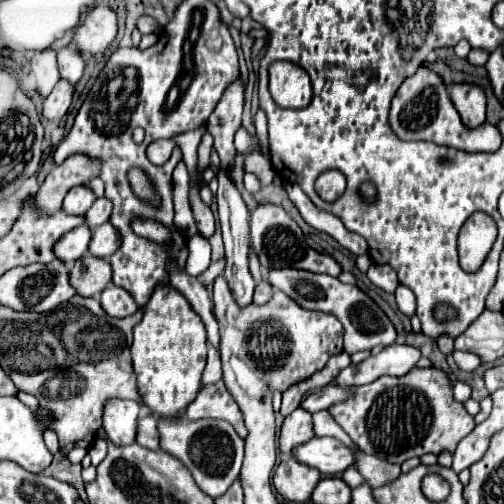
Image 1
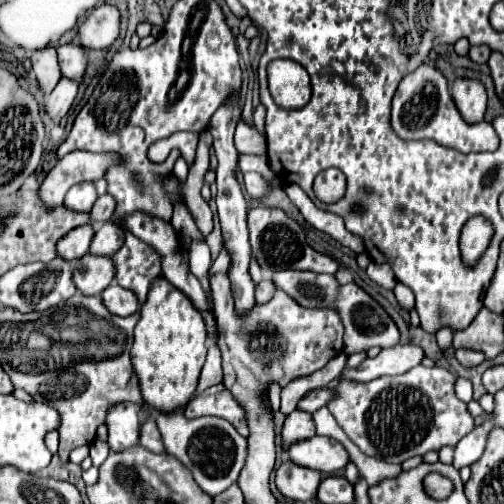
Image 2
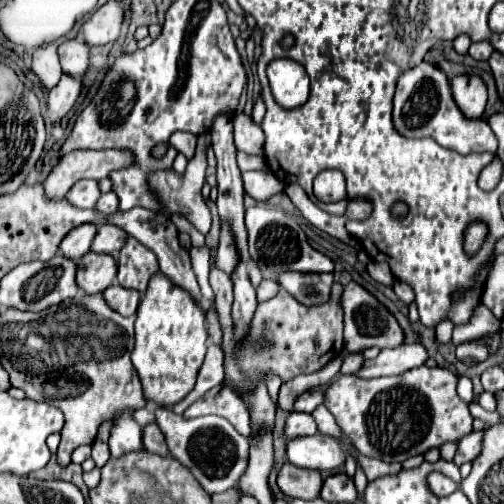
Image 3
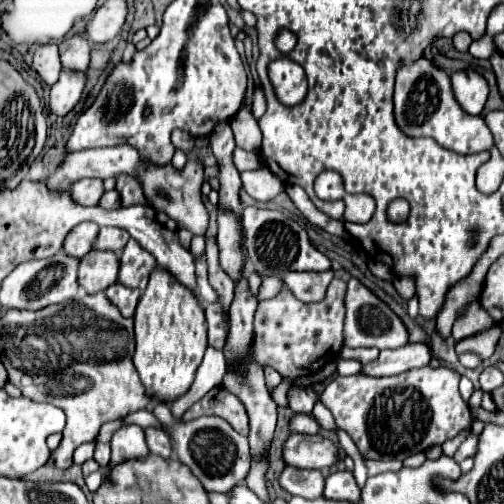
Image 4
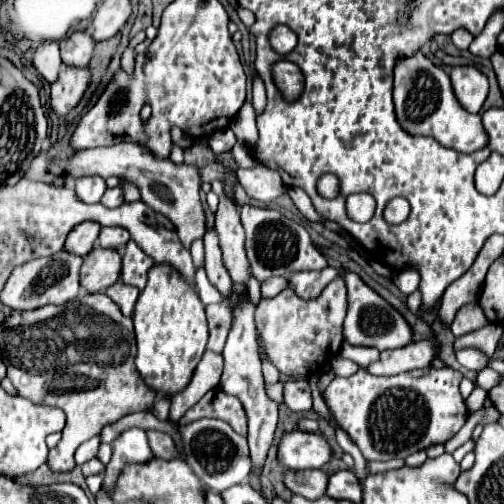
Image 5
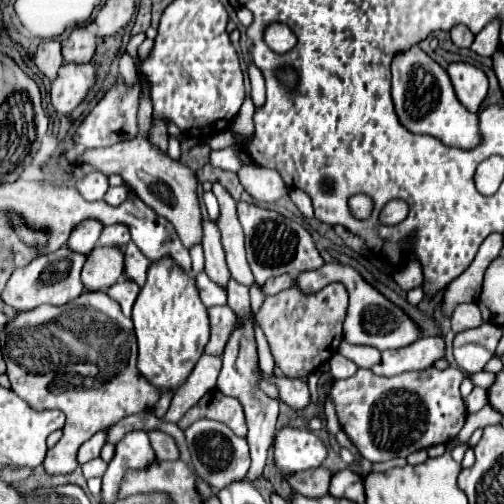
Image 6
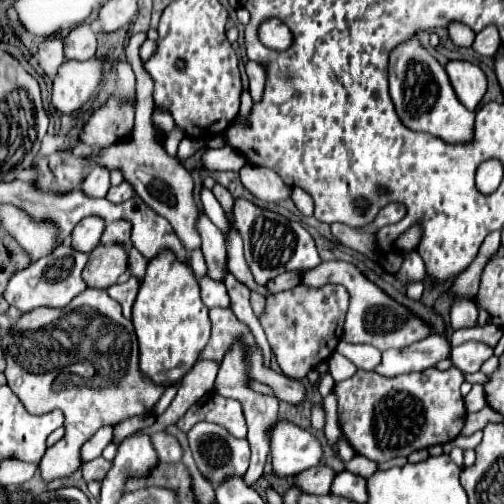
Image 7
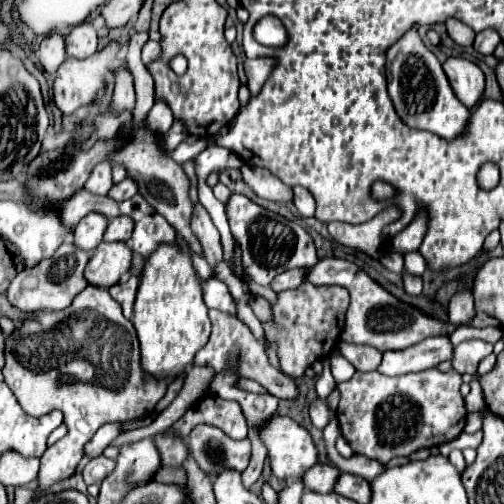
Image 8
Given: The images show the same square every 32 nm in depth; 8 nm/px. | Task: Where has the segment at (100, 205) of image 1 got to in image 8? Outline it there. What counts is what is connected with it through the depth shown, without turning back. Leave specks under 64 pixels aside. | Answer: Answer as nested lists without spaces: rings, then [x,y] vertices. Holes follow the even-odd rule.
[[[124,178],[122,182],[112,186],[112,192],[108,192],[108,196],[114,196],[116,200],[126,200],[126,198],[132,198],[136,192],[138,192],[136,182],[132,178]]]

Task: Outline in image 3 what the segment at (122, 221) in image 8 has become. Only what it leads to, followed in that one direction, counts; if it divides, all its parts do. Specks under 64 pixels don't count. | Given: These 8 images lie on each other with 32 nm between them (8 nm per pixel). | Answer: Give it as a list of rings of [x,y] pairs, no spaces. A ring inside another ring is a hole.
[[[104,224],[98,228],[98,234],[92,242],[92,250],[116,256],[120,252],[120,248],[126,244],[126,240],[128,240],[128,234],[124,230],[110,226],[110,224]]]

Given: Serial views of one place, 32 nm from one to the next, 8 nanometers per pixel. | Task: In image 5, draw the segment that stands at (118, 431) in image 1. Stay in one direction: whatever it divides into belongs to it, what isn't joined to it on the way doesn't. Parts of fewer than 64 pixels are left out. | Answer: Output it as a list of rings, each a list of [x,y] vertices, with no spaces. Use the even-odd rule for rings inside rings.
[[[130,428],[126,430],[122,436],[118,436],[114,440],[114,454],[112,460],[106,466],[104,472],[104,492],[108,496],[112,496],[112,492],[116,490],[116,482],[124,470],[124,466],[130,464],[146,464],[154,454],[148,446],[148,438],[146,432],[140,428]]]

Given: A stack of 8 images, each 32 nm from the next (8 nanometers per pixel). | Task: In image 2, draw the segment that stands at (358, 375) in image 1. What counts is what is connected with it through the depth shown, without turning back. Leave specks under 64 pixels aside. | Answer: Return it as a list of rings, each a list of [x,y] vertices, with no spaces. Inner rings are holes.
[[[398,344],[392,348],[380,350],[376,358],[366,358],[356,370],[342,372],[344,378],[368,382],[378,376],[392,376],[392,374],[404,374],[410,368],[418,366],[424,360],[424,350],[414,344]]]

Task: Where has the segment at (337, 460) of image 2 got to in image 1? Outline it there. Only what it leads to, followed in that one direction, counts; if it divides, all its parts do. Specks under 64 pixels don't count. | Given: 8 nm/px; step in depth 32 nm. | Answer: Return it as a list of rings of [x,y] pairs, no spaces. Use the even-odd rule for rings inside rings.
[[[314,436],[312,440],[296,446],[292,450],[292,456],[302,464],[320,470],[326,476],[336,476],[354,464],[352,452],[336,438]]]

